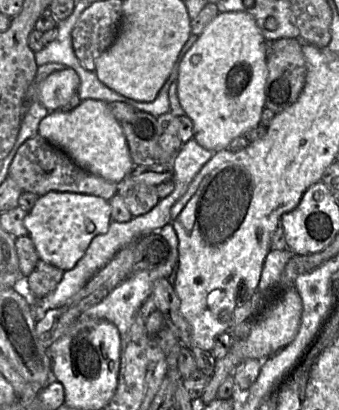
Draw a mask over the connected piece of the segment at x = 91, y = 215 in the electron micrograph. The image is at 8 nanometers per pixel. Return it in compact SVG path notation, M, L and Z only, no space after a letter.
M50 191L38 198L24 218L28 236L33 241L40 260L64 272L73 268L84 256L92 239L108 231L111 223L111 206L102 197Z

